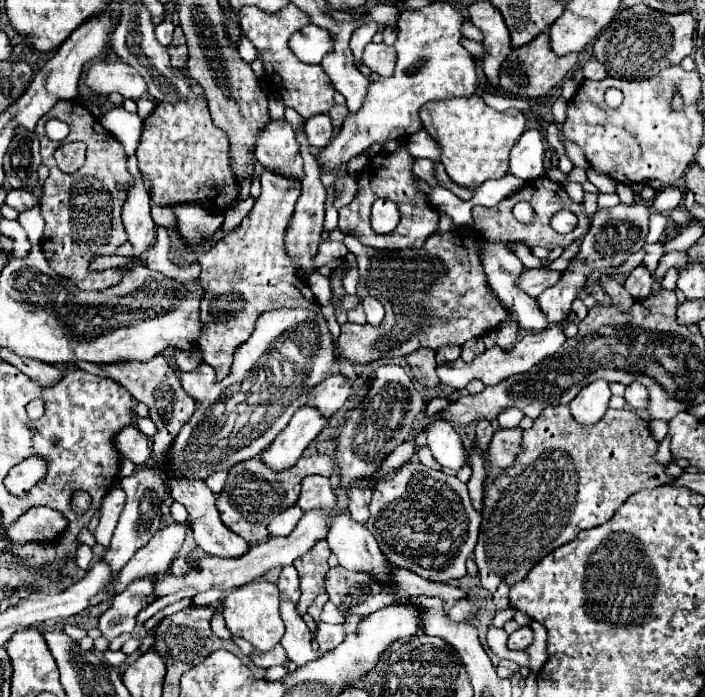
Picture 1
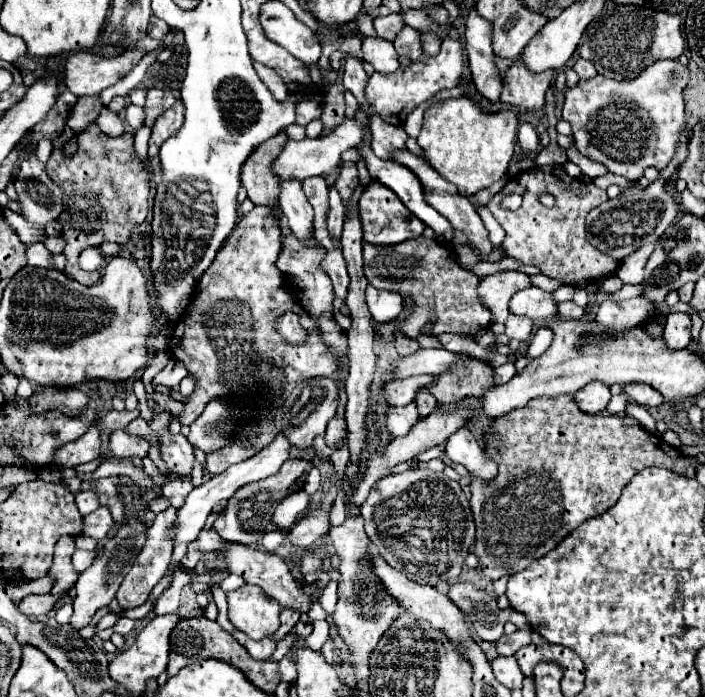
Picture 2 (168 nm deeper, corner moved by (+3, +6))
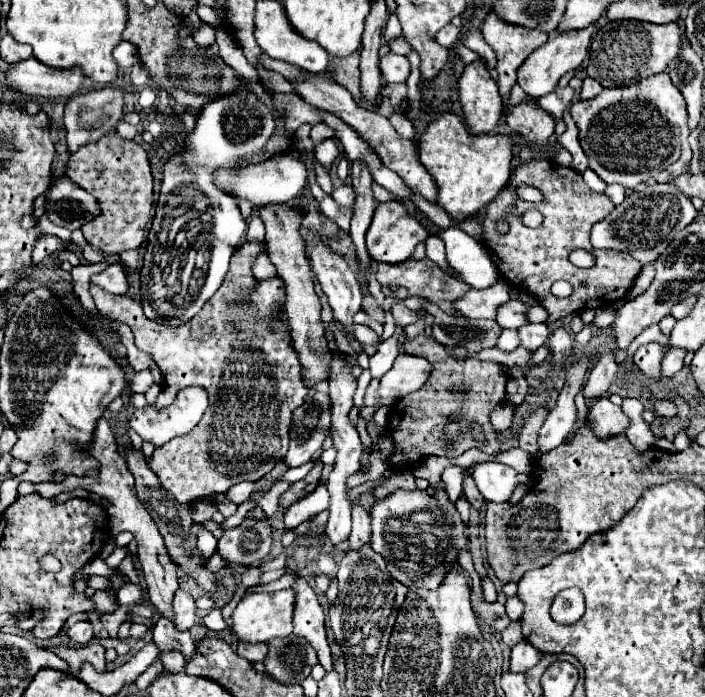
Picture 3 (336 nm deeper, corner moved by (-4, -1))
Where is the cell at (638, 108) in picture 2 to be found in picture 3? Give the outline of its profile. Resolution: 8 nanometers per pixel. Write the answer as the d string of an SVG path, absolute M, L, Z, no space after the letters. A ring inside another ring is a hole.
M667 72L649 76L625 88L605 88L599 96L591 100L573 102L569 110L579 128L579 142L583 152L589 158L589 168L597 172L597 176L605 184L619 184L623 188L633 190L639 182L645 182L649 178L655 178L657 182L671 182L683 172L685 164L681 162L689 154L683 140L689 136L687 108L685 108L683 94L673 86Z

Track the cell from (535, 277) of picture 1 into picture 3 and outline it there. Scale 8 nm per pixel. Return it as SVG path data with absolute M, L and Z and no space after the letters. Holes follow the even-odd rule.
M497 282L491 288L469 290L461 300L455 302L455 308L467 318L497 320L497 308L509 300L511 292L505 290L503 282Z

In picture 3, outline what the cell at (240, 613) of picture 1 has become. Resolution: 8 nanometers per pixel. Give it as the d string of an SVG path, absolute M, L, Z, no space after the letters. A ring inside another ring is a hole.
M281 590L281 592L271 592L271 594L251 594L243 596L237 608L233 610L233 632L237 634L239 640L257 644L257 642L269 642L279 636L287 636L293 632L291 616L293 616L293 600L295 594L293 590Z

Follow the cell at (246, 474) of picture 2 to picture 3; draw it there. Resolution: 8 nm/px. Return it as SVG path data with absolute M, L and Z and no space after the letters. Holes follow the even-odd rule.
M239 482L239 484L235 484L235 488L229 488L225 492L225 496L236 505L240 505L251 496L253 488L255 488L255 482Z

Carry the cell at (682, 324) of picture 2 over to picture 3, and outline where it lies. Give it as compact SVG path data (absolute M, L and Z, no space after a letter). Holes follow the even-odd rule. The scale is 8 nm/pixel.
M667 346L667 352L665 352L665 358L661 362L661 370L663 370L663 376L671 378L675 376L681 368L683 368L683 358L685 358L687 350L683 348L669 348Z

